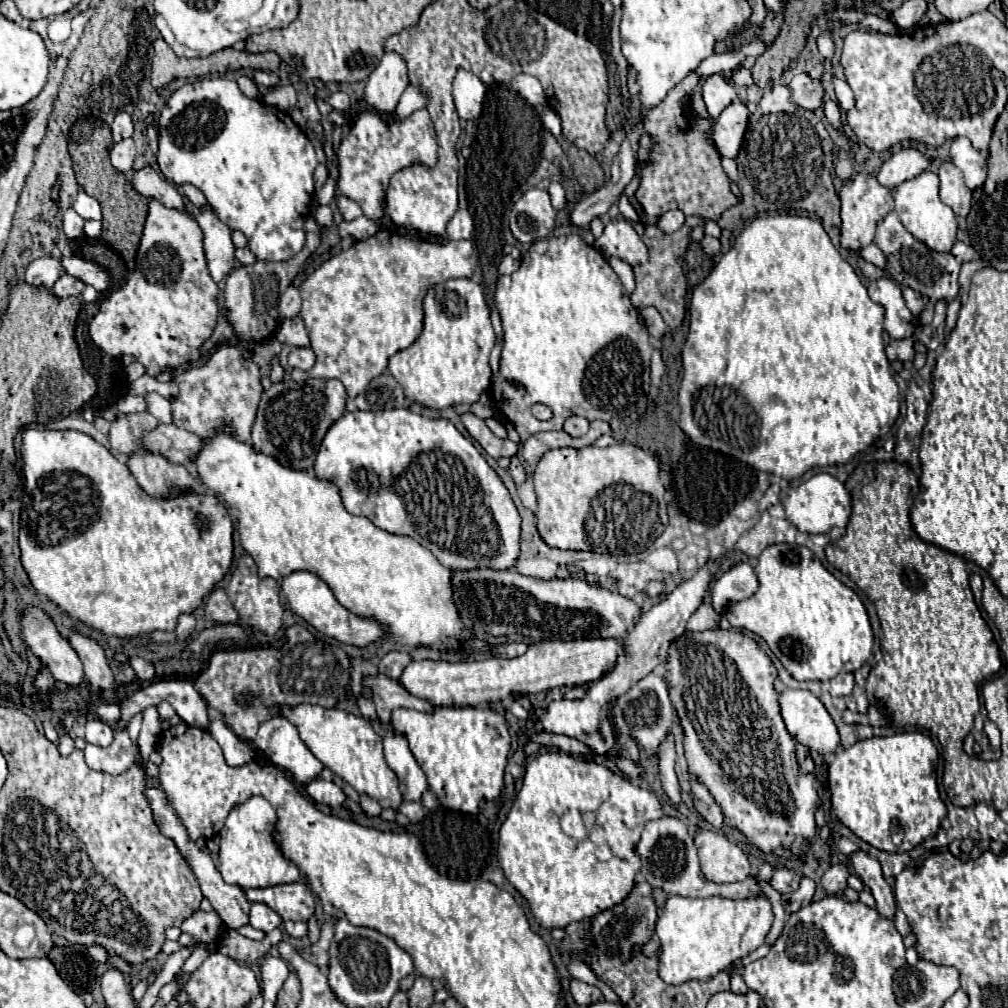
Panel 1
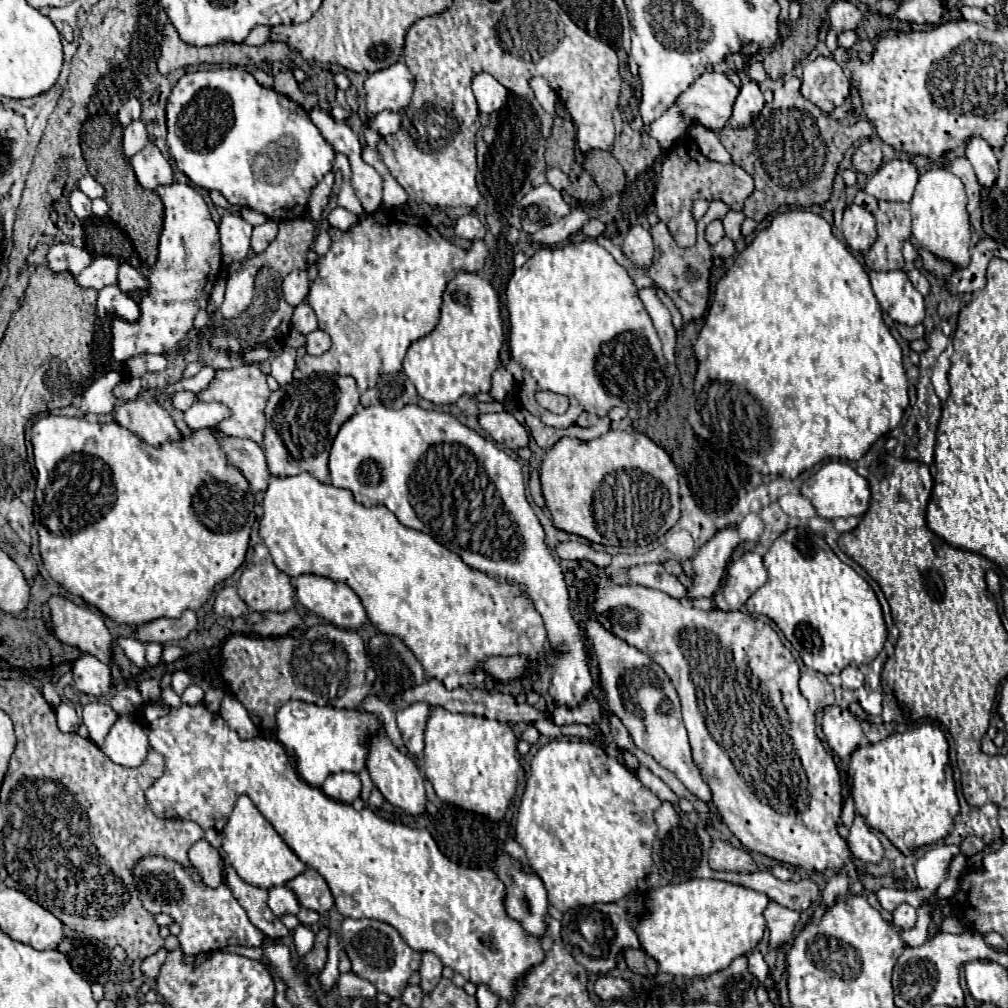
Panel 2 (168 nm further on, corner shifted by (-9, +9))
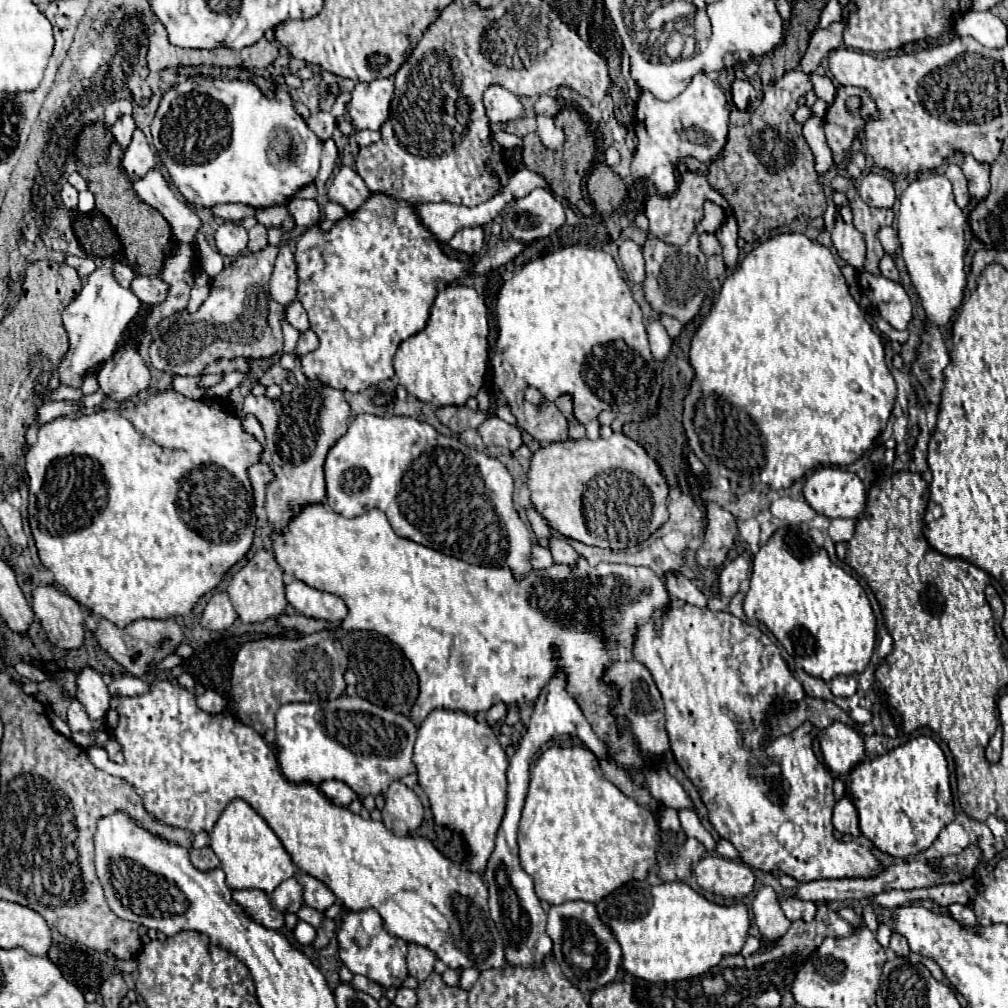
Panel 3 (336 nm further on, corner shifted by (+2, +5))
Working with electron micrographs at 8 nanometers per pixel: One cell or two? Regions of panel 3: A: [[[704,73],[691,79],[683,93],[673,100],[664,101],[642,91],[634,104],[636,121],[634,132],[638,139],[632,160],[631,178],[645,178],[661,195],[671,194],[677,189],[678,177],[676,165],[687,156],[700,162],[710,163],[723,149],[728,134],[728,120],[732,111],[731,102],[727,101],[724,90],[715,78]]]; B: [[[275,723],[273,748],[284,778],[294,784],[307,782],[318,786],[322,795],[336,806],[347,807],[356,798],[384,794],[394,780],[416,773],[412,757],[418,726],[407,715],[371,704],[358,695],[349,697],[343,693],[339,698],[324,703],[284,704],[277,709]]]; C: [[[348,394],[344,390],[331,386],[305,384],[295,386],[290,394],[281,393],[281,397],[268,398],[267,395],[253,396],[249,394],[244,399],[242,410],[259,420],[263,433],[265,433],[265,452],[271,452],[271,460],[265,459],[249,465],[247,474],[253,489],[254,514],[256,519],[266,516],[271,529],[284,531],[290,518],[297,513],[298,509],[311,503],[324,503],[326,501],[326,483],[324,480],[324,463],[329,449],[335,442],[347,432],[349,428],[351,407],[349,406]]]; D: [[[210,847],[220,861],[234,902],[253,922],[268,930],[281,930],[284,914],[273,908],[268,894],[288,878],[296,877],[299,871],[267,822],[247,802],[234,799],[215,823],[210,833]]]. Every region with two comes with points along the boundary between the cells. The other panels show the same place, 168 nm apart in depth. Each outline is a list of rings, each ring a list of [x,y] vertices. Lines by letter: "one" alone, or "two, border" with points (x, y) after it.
A: one
B: two, border (318, 787), (323, 781), (339, 779), (344, 781), (359, 797)
C: two, border (268, 461), (272, 477), (265, 485), (263, 509), (266, 515)
D: two, border (232, 890), (254, 888), (260, 889), (267, 894)

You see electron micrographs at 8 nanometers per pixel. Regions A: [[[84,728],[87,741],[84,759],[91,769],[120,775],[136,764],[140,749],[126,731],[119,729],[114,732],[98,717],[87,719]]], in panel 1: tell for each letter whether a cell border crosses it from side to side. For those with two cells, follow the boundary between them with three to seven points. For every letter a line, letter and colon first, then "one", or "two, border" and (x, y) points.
A: two, border (114, 732), (111, 742), (106, 747), (91, 742), (87, 743)

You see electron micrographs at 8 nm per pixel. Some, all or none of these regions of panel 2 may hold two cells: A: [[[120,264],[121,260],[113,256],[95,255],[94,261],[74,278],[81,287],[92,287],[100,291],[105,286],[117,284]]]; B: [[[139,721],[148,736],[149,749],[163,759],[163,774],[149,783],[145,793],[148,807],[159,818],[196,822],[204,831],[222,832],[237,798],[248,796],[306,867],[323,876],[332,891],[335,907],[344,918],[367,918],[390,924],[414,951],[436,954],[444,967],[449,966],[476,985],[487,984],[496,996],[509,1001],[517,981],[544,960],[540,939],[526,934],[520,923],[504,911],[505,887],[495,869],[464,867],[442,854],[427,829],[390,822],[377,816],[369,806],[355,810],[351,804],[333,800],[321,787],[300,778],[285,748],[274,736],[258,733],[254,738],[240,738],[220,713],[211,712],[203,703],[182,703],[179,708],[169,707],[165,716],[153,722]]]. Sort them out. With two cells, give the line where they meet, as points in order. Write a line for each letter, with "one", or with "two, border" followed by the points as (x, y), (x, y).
A: one
B: one

